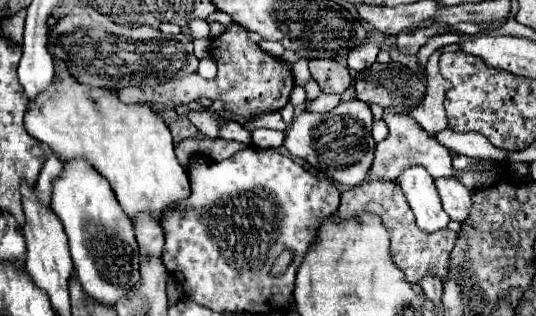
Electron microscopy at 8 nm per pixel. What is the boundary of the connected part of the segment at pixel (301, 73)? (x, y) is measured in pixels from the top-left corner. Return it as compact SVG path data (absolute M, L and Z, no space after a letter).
M299 59L291 69L293 69L297 85L303 87L307 81L311 81L311 75L309 75L309 69L307 69L307 59Z

